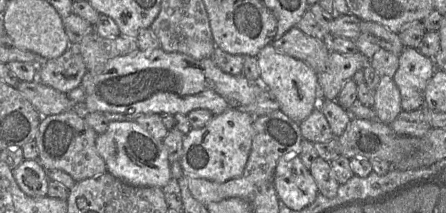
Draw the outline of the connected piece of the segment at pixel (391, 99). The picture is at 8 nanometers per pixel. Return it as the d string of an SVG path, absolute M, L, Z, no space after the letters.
M383 76L376 87L372 106L377 120L390 124L403 111L401 95L393 77Z

